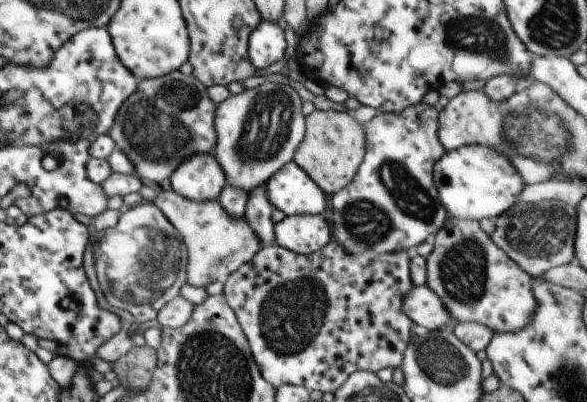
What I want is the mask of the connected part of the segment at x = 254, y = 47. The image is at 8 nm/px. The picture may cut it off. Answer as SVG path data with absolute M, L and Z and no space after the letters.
M262 20L248 40L248 55L257 70L283 60L285 48L285 31L277 21Z

